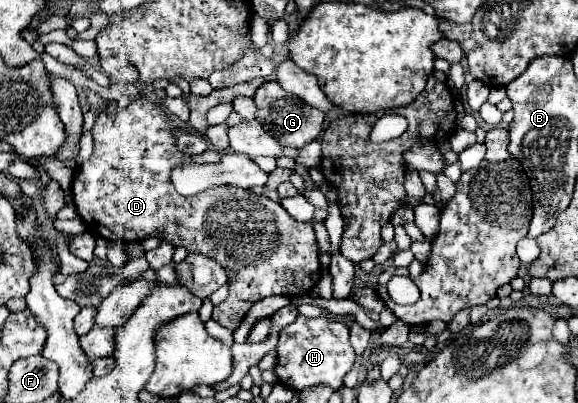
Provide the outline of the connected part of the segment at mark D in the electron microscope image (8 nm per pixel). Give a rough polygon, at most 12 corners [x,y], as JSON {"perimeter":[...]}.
{"perimeter":[[94,90],[72,198],[94,236],[154,234],[218,260],[232,332],[318,284],[312,224],[238,186],[178,194],[182,152],[148,98]]}

